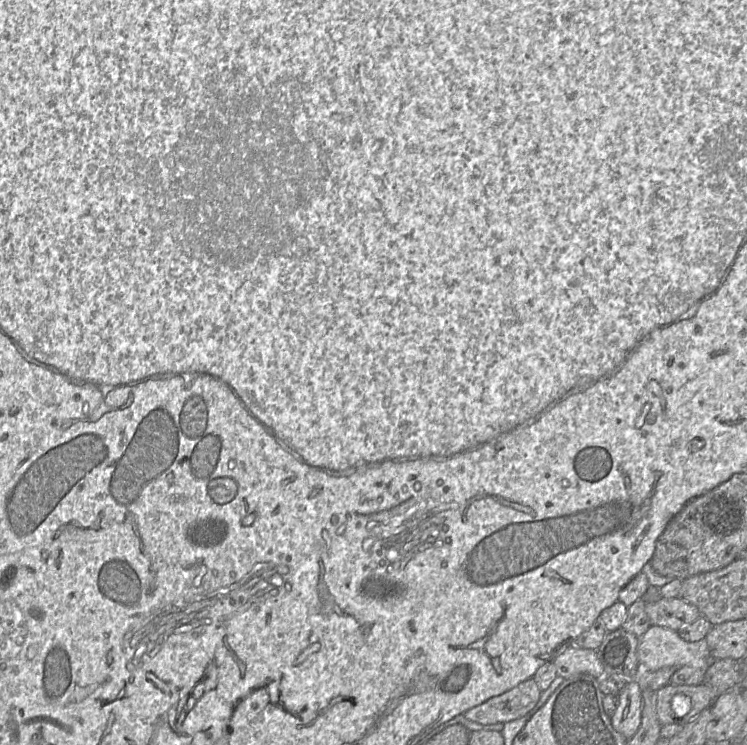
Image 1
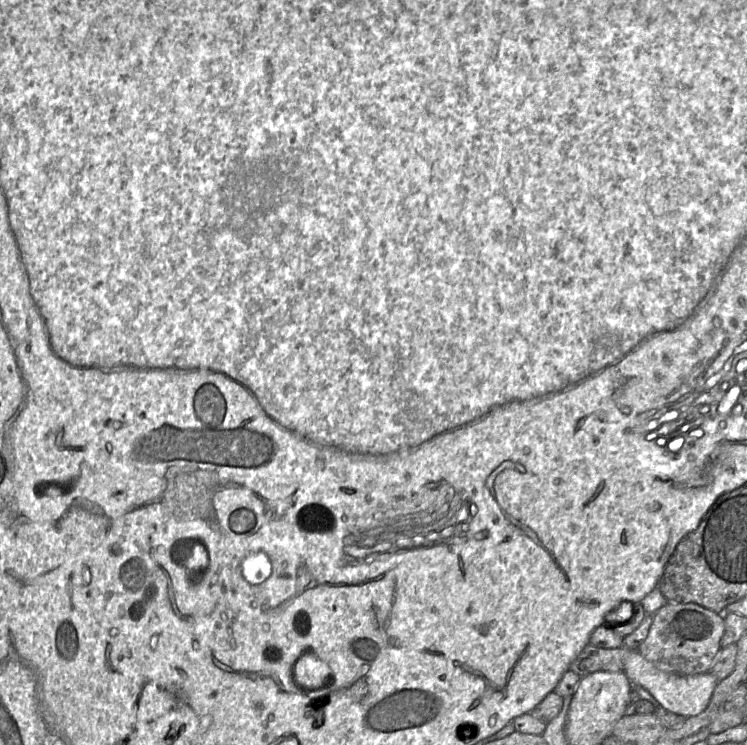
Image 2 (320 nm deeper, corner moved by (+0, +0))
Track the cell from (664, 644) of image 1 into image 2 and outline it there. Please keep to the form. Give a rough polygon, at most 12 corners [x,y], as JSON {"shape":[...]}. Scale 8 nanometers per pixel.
{"shape":[[633,650],[624,673],[665,709],[685,718],[709,705],[711,672],[659,670]]}

